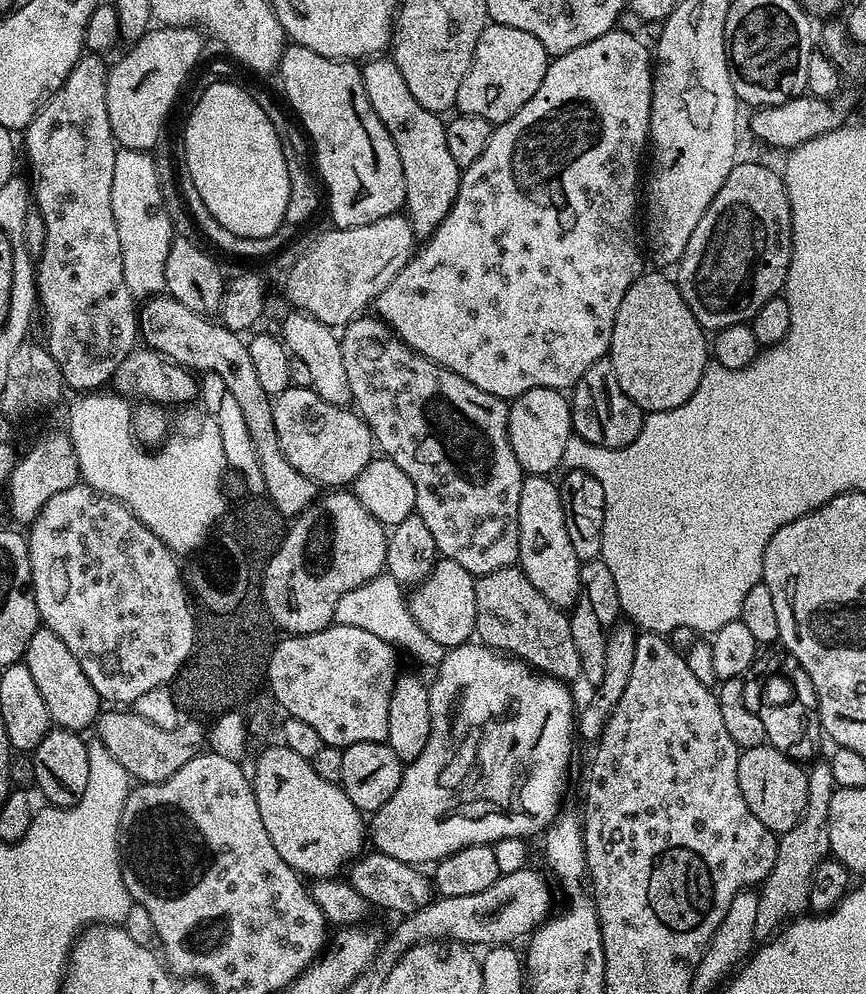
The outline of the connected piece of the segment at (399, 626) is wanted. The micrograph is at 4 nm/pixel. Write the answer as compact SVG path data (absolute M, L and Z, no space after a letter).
M387 570L373 580L367 580L362 586L342 594L342 598L338 598L338 606L334 606L334 621L342 626L358 626L358 630L370 630L370 634L375 634L397 649L405 648L418 663L429 664L429 669L435 670L444 660L446 649L434 642L434 638L430 638L430 634L426 634L418 622L414 622L414 614L410 614L408 609L405 589Z

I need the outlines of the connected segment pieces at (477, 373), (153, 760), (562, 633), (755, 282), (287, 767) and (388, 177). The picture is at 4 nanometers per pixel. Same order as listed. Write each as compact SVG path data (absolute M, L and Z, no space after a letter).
M623 30L607 32L598 38L594 38L594 42L586 42L586 46L578 46L566 54L555 57L555 59L549 63L548 69L546 70L546 78L542 78L542 86L538 86L534 98L530 98L530 102L526 102L526 106L522 106L522 110L518 110L518 114L514 114L514 118L495 125L492 130L490 142L486 142L486 150L482 150L482 155L480 155L475 162L470 162L468 168L461 171L460 185L458 186L458 194L456 195L454 206L450 206L446 218L432 231L432 235L427 237L427 239L413 251L412 257L408 259L406 266L402 266L402 270L394 278L394 282L390 282L390 286L386 286L386 290L382 290L382 294L378 294L378 298L374 301L375 315L383 320L384 323L399 336L402 342L406 342L406 346L410 346L413 352L417 352L420 356L430 358L435 364L440 364L444 368L454 370L454 374L466 378L466 382L474 382L474 386L478 386L478 390L486 390L486 394L494 394L499 400L511 402L515 400L516 397L526 394L526 390L534 390L535 388L568 390L575 386L578 382L578 378L582 378L582 374L586 374L586 370L590 370L590 366L594 366L594 362L603 360L609 355L612 346L614 318L618 314L618 306L622 306L622 298L626 298L626 290L630 290L632 283L640 277L641 272L645 271L646 268L646 264L644 264L645 249L642 247L642 236L641 233L640 236L636 233L636 191L638 191L639 188L641 191L642 188L640 159L642 159L643 156L645 159L646 149L650 144L648 131L650 130L650 98L652 97L653 71L654 56L650 51L649 45L645 43L639 35Z
M135 710L101 711L94 728L100 731L98 739L118 762L122 762L129 777L142 784L157 784L170 778L170 774L182 770L186 762L199 756L206 744L206 738L200 735L200 725L193 727L189 722L181 722L176 729L164 730L152 725Z
M519 567L494 570L494 574L476 577L474 586L476 607L475 635L486 648L495 648L523 664L529 664L537 672L553 676L565 682L579 681L580 659L578 646L574 646L574 634L570 634L570 616L563 608L556 608L534 586Z
M737 162L726 182L722 182L722 190L714 194L714 202L710 202L706 214L702 214L702 222L698 222L694 234L690 234L690 242L686 242L674 279L686 306L690 306L700 325L706 330L719 330L749 323L770 298L783 293L791 257L792 211L783 175L764 164Z
M283 746L266 749L256 760L256 776L254 772L251 781L258 802L258 814L262 814L262 826L266 826L270 842L274 842L274 850L278 850L278 854L282 854L286 863L301 877L335 877L340 867L343 869L351 865L365 851L366 820L360 809L350 802L339 784L331 784L326 782L326 778L321 778L312 768L311 760L302 758L302 754L294 754L294 750Z
M292 44L285 47L282 54L279 76L284 96L288 99L287 107L294 116L296 111L295 119L304 123L312 139L312 148L316 151L314 168L326 189L326 208L332 211L331 223L337 228L353 228L378 222L378 218L397 215L404 208L406 194L402 162L386 126L378 114L374 114L370 98L366 98L366 86L362 82L360 68L351 60L331 60L322 54L314 54L314 50L306 50L306 46Z

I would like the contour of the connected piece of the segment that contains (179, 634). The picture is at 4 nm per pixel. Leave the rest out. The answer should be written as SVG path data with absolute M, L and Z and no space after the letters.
M78 482L70 486L70 490L62 490L62 494L54 494L50 502L42 506L38 518L33 520L26 532L28 541L28 553L30 554L30 570L32 571L32 593L38 606L43 627L54 630L62 642L66 642L66 647L70 649L70 654L78 658L78 666L82 666L82 674L90 678L90 686L98 690L101 701L110 703L112 706L132 706L136 700L155 688L163 688L171 685L186 663L193 656L193 651L197 646L197 626L193 620L189 620L190 615L190 593L184 585L181 576L181 565L171 550L154 535L148 527L121 500L115 500L113 496L103 496L102 493L94 491L83 482Z

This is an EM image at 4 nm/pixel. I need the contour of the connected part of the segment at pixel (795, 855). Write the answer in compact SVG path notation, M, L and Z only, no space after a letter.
M820 758L807 769L808 793L806 810L794 827L783 833L776 842L776 857L770 874L759 885L758 922L756 934L760 938L771 938L789 922L797 919L808 908L810 882L818 862L822 862L830 852L830 830L828 811L830 798L836 793L834 774L830 774L827 759Z

